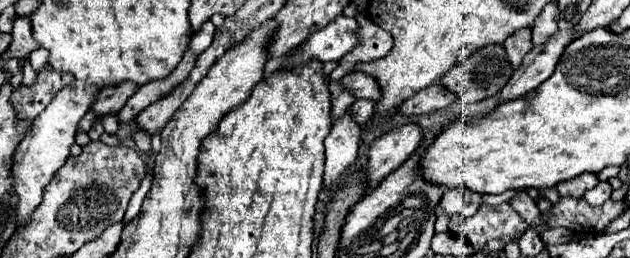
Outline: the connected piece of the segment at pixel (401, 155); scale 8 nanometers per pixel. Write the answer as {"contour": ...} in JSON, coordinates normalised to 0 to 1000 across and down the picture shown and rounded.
{"contour":[[[646,481],[630,488],[589,550],[586,636],[583,636],[583,713],[595,729],[614,674],[627,667],[656,589],[665,581],[671,550],[668,488]]]}

